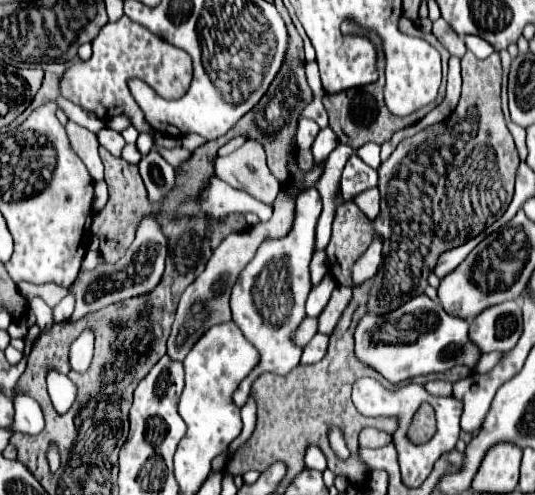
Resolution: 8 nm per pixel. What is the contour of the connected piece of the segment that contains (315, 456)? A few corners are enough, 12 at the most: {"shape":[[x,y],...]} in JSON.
{"shape":[[308,447],[306,467],[326,469],[326,457],[318,447]]}

